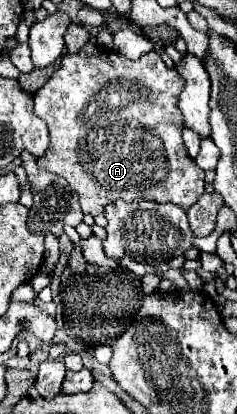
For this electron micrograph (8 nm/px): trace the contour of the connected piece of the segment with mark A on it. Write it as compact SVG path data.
M86 43L76 55L64 55L60 69L34 95L34 113L50 131L48 151L38 159L38 167L64 177L78 193L82 213L92 217L102 215L104 205L116 199L176 203L188 209L204 193L204 171L186 155L182 141L184 123L178 111L180 91L182 77L166 67L156 51L130 60L116 51L100 51L96 45Z

